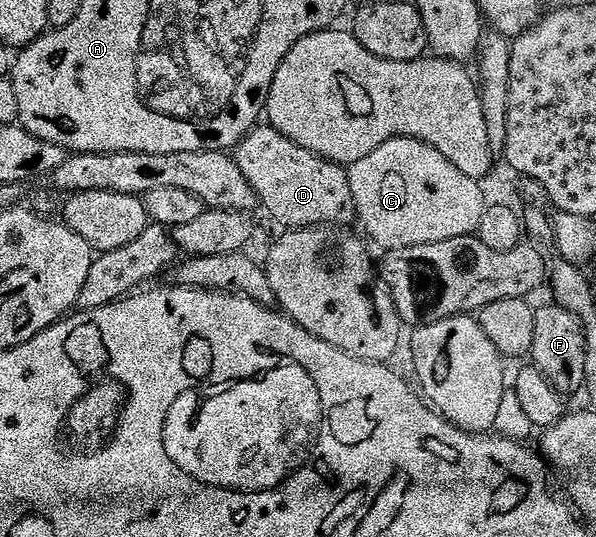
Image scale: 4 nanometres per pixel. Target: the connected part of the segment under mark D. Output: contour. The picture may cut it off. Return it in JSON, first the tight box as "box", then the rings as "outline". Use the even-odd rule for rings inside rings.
{"box":[232,124,354,228],"outline":[[[259,124],[247,132],[233,151],[232,157],[234,163],[240,168],[240,172],[244,172],[244,180],[248,180],[248,184],[252,184],[254,195],[258,198],[261,209],[266,209],[276,221],[283,222],[283,227],[297,228],[299,226],[321,226],[323,224],[330,224],[335,220],[341,219],[338,217],[340,217],[346,209],[349,211],[351,207],[353,207],[354,197],[352,196],[352,188],[350,187],[350,176],[339,163],[329,162],[326,158],[321,158],[318,154],[314,154],[310,150],[305,150],[302,146],[297,146],[291,138],[284,137],[282,133],[275,130],[274,127],[269,124]]]}

